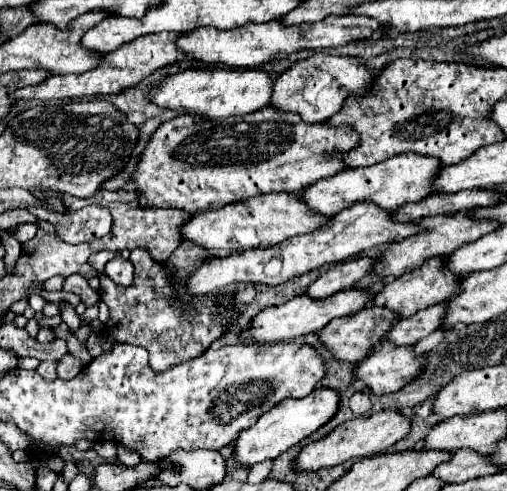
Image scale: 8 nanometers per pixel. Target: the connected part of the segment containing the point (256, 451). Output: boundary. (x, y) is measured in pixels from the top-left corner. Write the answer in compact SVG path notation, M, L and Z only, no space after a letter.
M316 387L310 395L302 399L284 399L282 403L278 403L278 407L272 407L266 415L262 415L258 423L254 423L252 427L244 429L238 435L238 441L234 443L234 453L232 453L236 467L252 467L254 463L276 459L280 453L300 443L304 437L308 437L314 429L330 421L338 409L338 401L340 401L338 393L326 387Z

